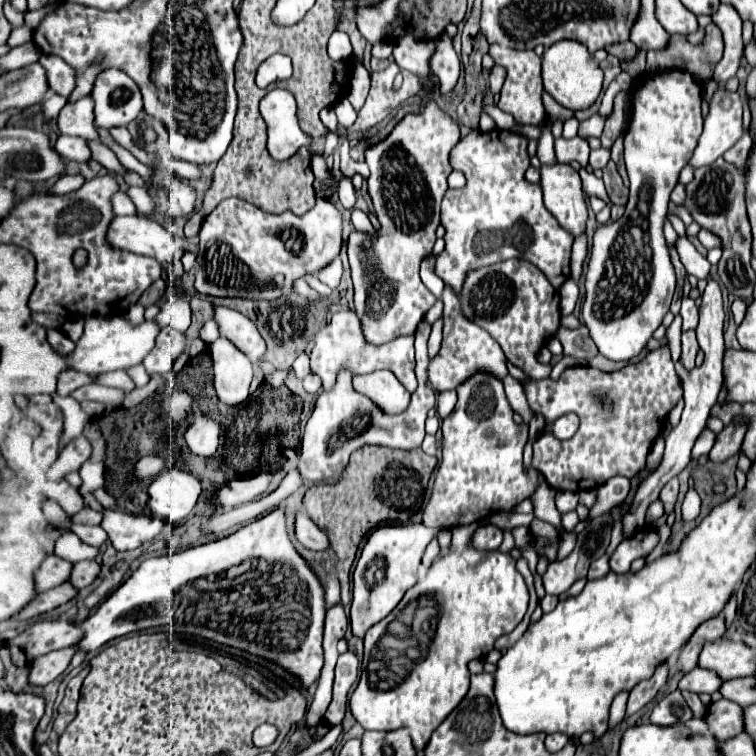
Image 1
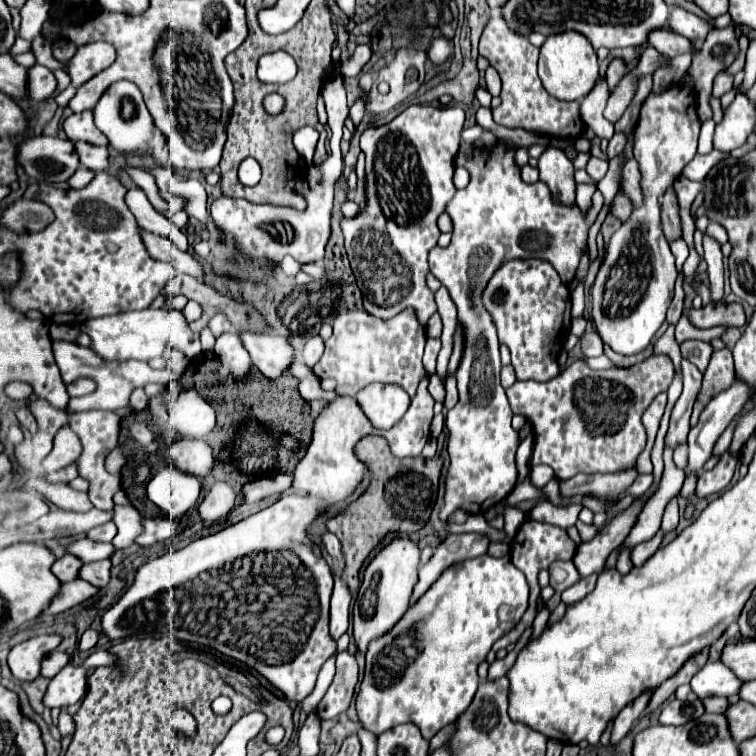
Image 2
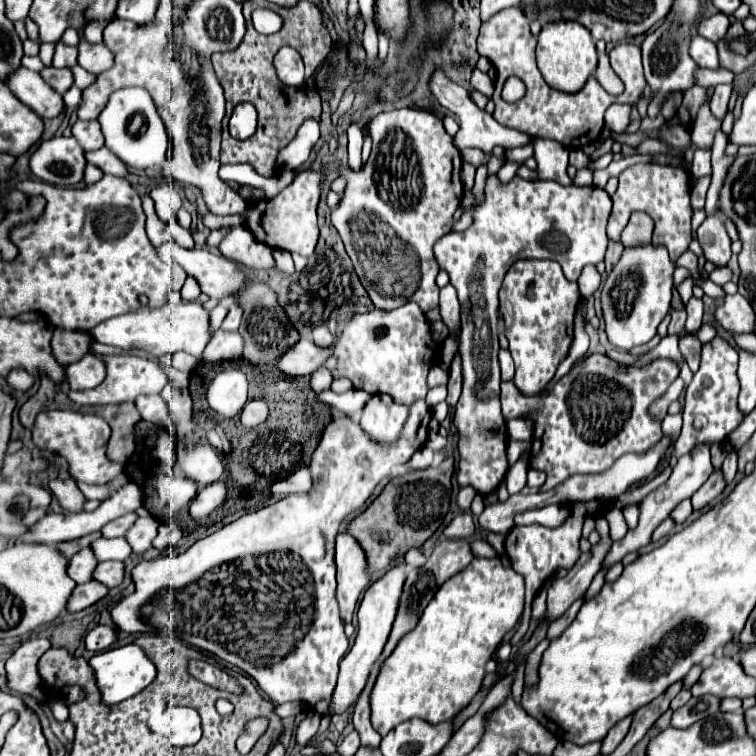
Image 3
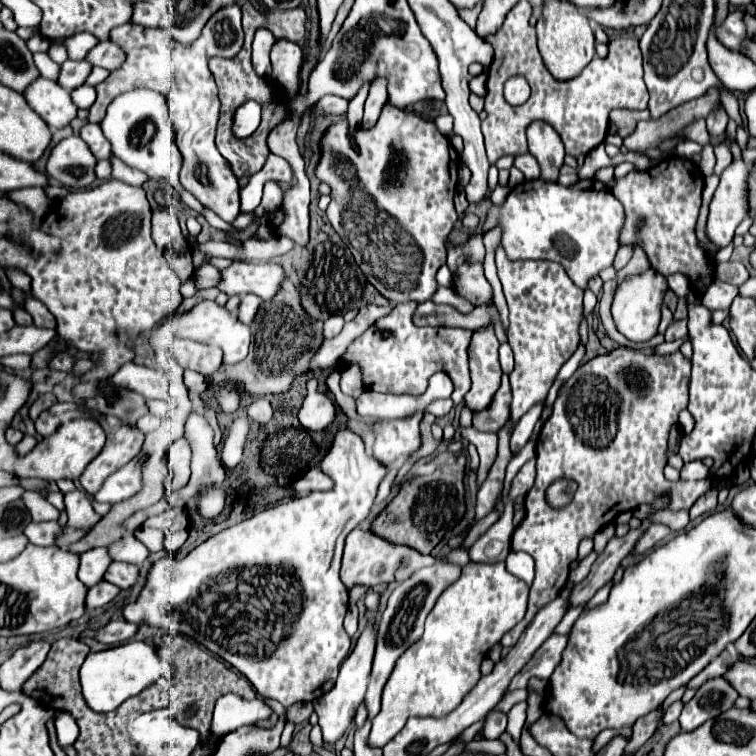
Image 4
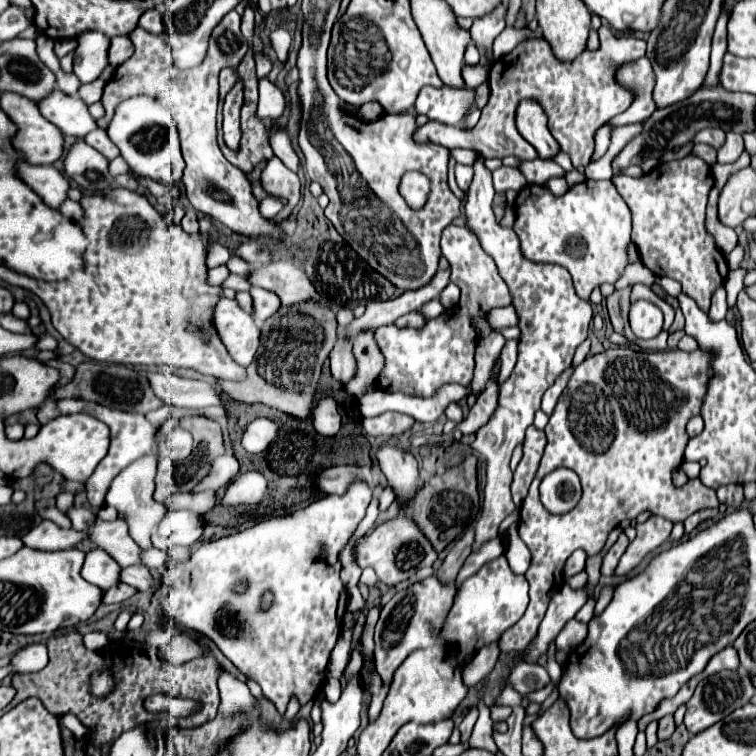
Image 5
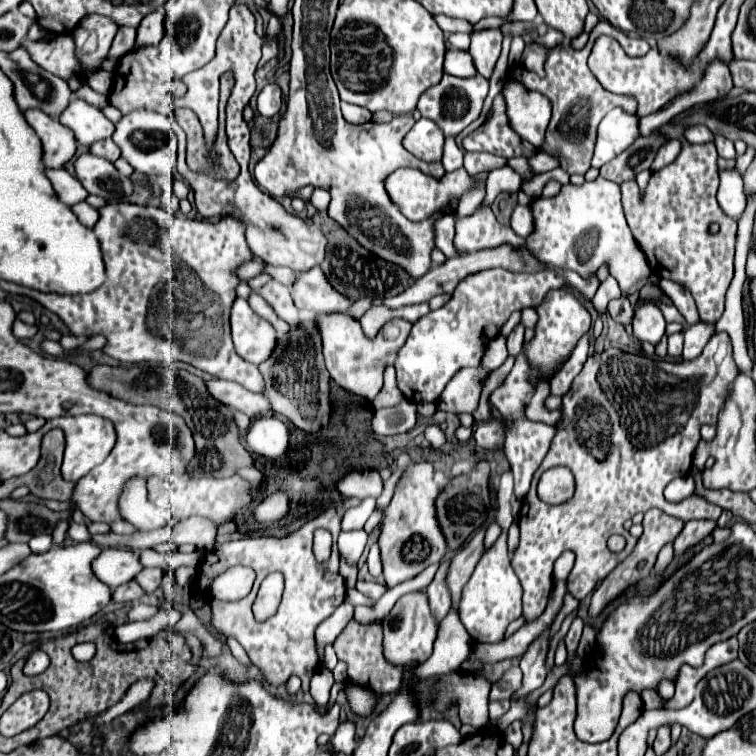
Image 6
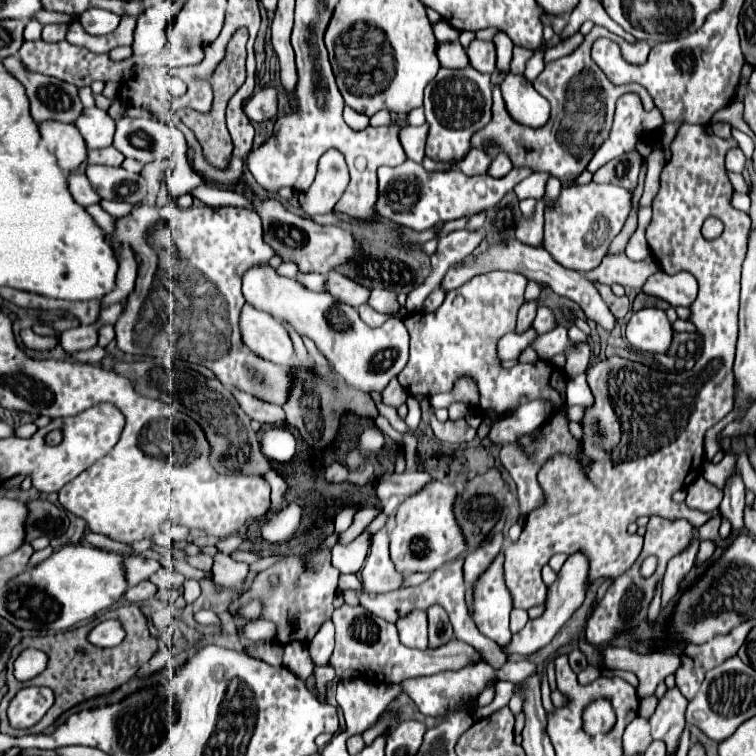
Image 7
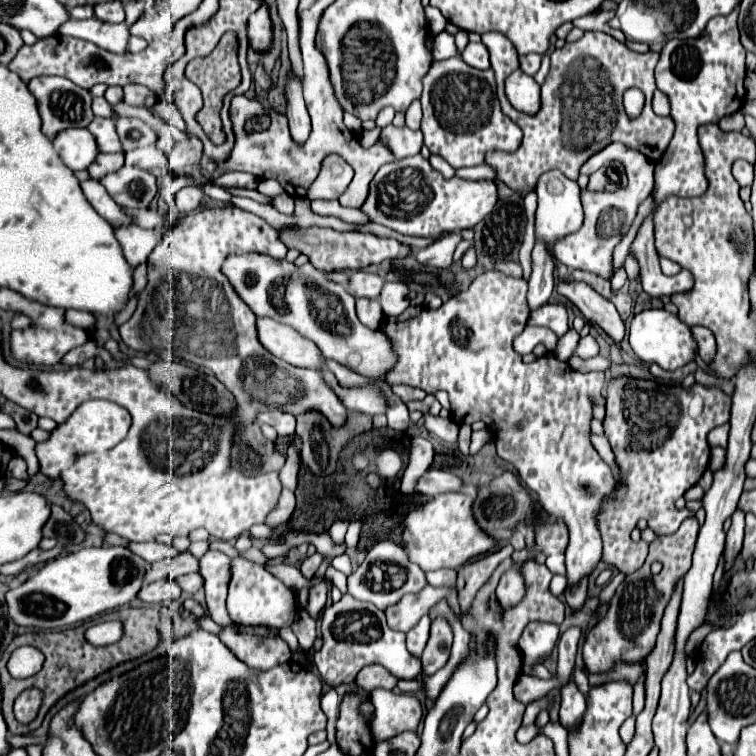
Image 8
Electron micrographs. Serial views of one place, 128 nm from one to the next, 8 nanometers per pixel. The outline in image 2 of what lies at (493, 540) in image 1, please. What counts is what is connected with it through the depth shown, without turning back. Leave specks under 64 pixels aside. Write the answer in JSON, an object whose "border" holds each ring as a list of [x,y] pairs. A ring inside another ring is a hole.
{"border":[[[450,534],[444,542],[438,544],[434,556],[418,570],[418,582],[414,586],[412,604],[422,598],[422,594],[440,578],[442,570],[450,568],[452,564],[478,558],[486,554],[488,538],[482,534]]]}

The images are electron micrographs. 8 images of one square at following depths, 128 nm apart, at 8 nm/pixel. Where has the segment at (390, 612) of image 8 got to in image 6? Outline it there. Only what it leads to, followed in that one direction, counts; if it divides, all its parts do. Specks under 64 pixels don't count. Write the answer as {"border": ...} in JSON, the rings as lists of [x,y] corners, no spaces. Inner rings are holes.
{"border":[[[484,528],[476,530],[470,542],[462,546],[462,550],[456,552],[456,556],[450,562],[450,574],[446,576],[446,586],[450,586],[450,596],[452,596],[452,606],[458,612],[458,602],[462,596],[462,588],[470,580],[470,574],[474,572],[480,556],[484,554]],[[350,588],[348,590],[348,594],[346,594],[346,600],[350,602],[350,604],[362,604],[362,606],[374,606],[374,600],[372,598],[366,598],[364,594],[360,594],[360,592],[356,592],[354,588]]]}

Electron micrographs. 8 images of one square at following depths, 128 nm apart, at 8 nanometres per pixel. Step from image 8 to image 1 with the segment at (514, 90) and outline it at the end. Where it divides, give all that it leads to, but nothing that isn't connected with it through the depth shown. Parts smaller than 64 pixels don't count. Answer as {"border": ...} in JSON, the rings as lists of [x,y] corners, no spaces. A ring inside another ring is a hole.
{"border":[[[544,164],[540,176],[546,208],[568,232],[582,234],[588,210],[578,172],[570,164]]]}

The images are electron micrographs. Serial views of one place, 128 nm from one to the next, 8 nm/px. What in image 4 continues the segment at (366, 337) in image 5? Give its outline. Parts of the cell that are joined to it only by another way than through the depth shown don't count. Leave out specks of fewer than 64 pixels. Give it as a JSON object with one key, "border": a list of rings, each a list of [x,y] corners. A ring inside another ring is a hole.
{"border":[[[346,366],[342,370],[342,380],[340,380],[340,388],[346,396],[358,398],[364,392],[364,382],[362,382],[362,372],[358,366]]]}

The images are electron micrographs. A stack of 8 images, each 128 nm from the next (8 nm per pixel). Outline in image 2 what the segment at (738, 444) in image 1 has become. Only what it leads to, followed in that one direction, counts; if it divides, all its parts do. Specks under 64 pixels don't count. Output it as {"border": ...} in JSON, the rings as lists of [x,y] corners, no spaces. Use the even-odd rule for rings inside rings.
{"border":[[[724,452],[722,458],[720,458],[720,462],[710,472],[704,472],[698,478],[696,496],[698,498],[706,498],[710,494],[722,492],[730,484],[732,476],[734,476],[734,470],[736,470],[736,464],[738,464],[738,460],[732,458],[728,452]]]}

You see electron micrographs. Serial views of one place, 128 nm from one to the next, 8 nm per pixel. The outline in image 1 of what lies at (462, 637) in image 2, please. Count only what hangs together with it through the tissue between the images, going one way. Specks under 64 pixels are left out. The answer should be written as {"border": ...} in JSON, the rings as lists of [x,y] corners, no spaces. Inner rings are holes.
{"border":[[[478,522],[453,528],[448,551],[434,560],[426,578],[406,592],[394,614],[366,632],[362,676],[350,696],[350,710],[364,730],[388,732],[406,726],[418,744],[426,744],[430,734],[466,696],[470,688],[468,662],[486,656],[494,648],[496,638],[512,632],[522,622],[530,596],[522,574],[516,570],[516,560],[498,550],[474,550],[470,538],[477,528]],[[422,598],[438,608],[434,636],[426,650],[408,648],[418,658],[388,658],[388,646],[380,642],[388,634],[388,624],[410,602],[420,602]]]}

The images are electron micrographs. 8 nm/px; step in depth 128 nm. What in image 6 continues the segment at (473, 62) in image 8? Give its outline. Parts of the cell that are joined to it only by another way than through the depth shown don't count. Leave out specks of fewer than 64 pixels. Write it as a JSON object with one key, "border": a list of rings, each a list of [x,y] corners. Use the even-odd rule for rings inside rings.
{"border":[[[498,28],[472,34],[472,42],[470,42],[468,52],[474,60],[478,74],[482,74],[484,78],[490,78],[494,64],[500,56],[500,48],[502,48],[502,32]]]}

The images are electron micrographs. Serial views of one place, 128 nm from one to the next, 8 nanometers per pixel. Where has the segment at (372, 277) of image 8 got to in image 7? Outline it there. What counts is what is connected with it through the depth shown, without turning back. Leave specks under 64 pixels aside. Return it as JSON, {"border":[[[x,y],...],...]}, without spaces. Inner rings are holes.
{"border":[[[336,270],[328,272],[326,290],[332,292],[342,302],[354,306],[354,308],[360,306],[360,304],[366,304],[368,298],[370,298],[370,290],[366,290],[366,286],[358,286],[358,282],[346,278],[344,274],[338,274]]]}

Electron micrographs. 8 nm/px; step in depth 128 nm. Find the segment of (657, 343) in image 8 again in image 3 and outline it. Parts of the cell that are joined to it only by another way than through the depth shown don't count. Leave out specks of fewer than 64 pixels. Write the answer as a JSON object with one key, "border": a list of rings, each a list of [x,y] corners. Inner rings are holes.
{"border":[[[642,246],[626,248],[620,262],[608,274],[602,288],[602,310],[606,320],[608,340],[622,348],[630,350],[632,346],[646,344],[656,336],[658,324],[670,310],[672,298],[672,272],[674,264],[668,258],[668,250],[662,246]]]}

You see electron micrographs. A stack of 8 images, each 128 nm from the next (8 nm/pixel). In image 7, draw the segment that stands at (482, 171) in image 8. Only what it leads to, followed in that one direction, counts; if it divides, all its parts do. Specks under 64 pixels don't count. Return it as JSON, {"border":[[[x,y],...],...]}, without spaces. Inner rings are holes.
{"border":[[[498,154],[498,156],[492,160],[492,164],[488,166],[488,174],[492,174],[494,178],[502,178],[502,176],[506,176],[510,170],[512,170],[512,162],[510,162],[510,158],[508,158],[506,154]]]}

